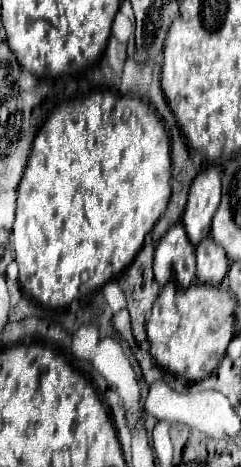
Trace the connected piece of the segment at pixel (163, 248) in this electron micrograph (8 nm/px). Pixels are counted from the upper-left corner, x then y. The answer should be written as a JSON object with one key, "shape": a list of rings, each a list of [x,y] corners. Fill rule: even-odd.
{"shape":[[[181,222],[171,226],[155,246],[153,272],[161,286],[169,280],[171,270],[175,270],[179,288],[187,288],[195,278],[195,246],[187,240]]]}

